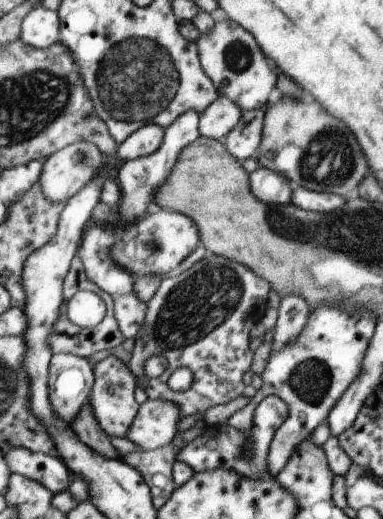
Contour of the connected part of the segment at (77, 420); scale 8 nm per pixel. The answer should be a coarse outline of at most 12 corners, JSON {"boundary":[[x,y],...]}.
{"boundary":[[90,404],[70,422],[78,440],[104,458],[118,458]]}

